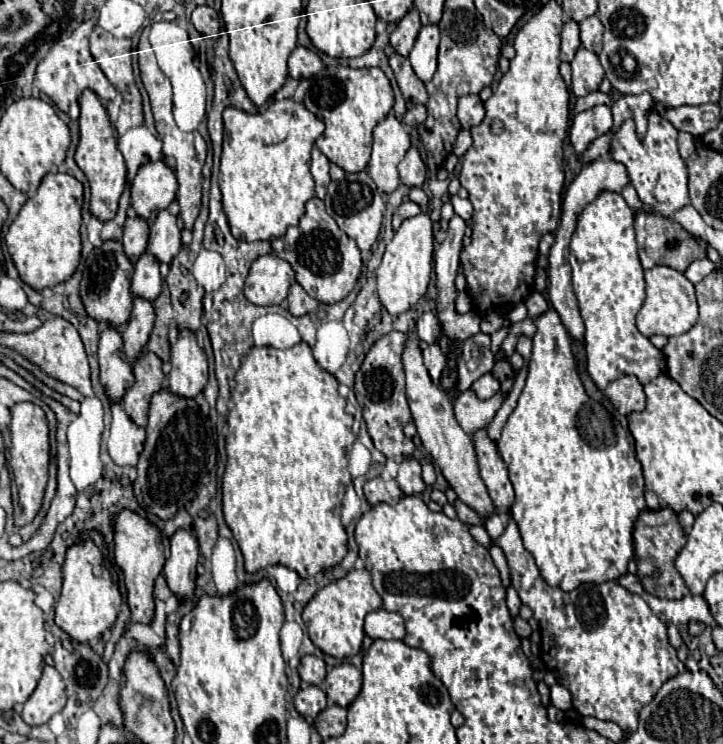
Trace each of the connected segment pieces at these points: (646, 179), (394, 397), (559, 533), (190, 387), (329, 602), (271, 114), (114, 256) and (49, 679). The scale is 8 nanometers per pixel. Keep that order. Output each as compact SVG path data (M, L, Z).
M657 111L649 113L649 129L643 141L637 139L635 123L627 119L613 137L611 157L627 167L631 185L637 189L639 199L663 217L673 217L675 211L689 205L687 195L687 167L677 151L677 129L665 121Z
M391 331L369 349L361 369L355 377L355 397L357 403L363 407L363 419L367 423L367 431L375 443L375 447L395 463L401 463L405 457L409 457L415 449L411 439L405 437L403 427L411 421L411 411L405 397L405 377L403 377L403 365L401 365L401 353L403 343L407 335L399 331Z
M555 309L535 319L535 325L537 333L527 361L525 387L503 427L497 449L515 489L511 517L519 525L525 549L533 555L545 583L573 591L581 583L603 583L627 573L627 563L633 557L633 525L645 509L645 485L641 465L631 451L625 429L601 403L585 393L575 369L571 337Z
M181 329L177 341L171 345L171 367L169 389L175 395L193 399L203 391L207 383L207 357L189 329Z
M353 569L345 577L319 589L303 609L303 621L307 625L311 641L327 655L337 659L349 659L361 649L365 637L363 619L369 611L381 607L381 597L373 589L371 573L367 569Z
M283 99L283 101L273 101L263 113L247 113L247 111L241 111L237 107L227 107L223 111L223 125L225 125L225 135L223 135L223 153L221 153L221 175L219 175L219 187L221 187L221 193L223 193L223 209L225 209L225 215L227 215L227 221L229 221L229 227L231 227L231 233L241 239L241 241L271 241L271 239L277 239L277 237L283 237L285 229L291 227L291 225L297 225L299 219L303 217L305 213L305 203L315 195L315 181L311 177L311 171L309 171L309 165L311 165L311 149L315 145L315 139L323 133L325 125L321 119L317 119L303 103L295 103L293 99Z
M105 241L101 247L93 249L85 261L85 271L81 279L81 301L85 305L85 311L93 319L105 319L113 327L121 327L129 321L131 315L131 273L133 263L123 251L121 241Z
M45 665L33 695L23 703L21 717L27 725L43 725L65 707L65 683L55 667Z

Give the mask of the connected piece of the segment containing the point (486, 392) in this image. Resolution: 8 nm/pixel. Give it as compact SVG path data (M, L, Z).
M487 373L487 375L479 377L471 387L477 393L477 397L485 401L485 399L491 399L499 391L499 381L491 373Z

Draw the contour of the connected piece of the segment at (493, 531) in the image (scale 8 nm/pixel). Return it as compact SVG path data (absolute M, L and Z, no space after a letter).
M497 511L497 513L493 513L493 515L489 515L485 519L485 529L487 529L487 533L489 533L489 537L493 541L503 533L503 529L507 527L507 521L509 521L509 513L507 511Z

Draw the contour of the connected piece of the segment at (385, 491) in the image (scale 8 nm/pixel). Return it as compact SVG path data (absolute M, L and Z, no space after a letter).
M375 477L375 479L365 481L363 491L365 491L365 497L371 505L379 505L379 503L395 505L403 495L395 479L383 479L383 477Z

